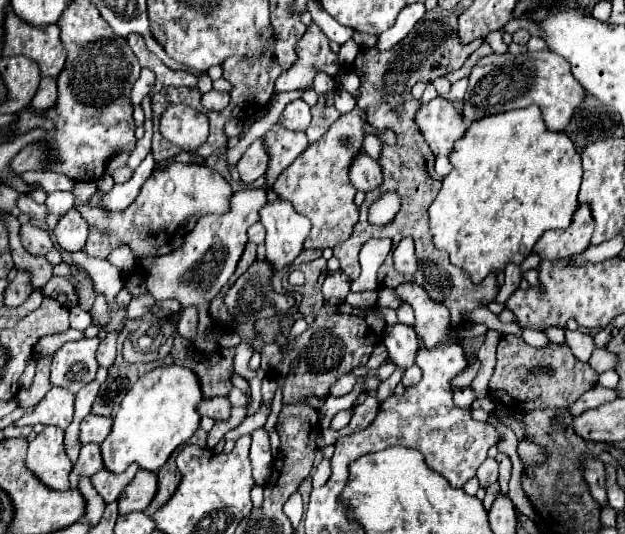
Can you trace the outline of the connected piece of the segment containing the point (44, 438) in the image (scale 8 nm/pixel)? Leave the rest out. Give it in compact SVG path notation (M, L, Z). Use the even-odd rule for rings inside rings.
M45 426L43 432L29 444L27 468L51 490L69 490L71 460L63 452L63 430Z

